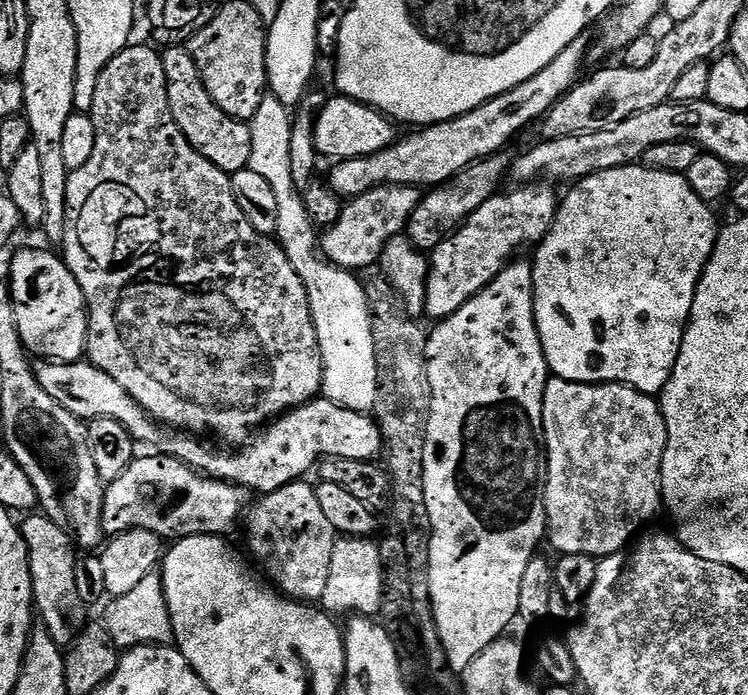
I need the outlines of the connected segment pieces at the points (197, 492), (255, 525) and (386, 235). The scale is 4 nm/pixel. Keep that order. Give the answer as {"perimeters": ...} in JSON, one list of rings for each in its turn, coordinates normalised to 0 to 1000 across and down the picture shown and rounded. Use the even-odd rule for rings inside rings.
{"perimeters":[[[[203,653],[209,656],[183,655],[174,665],[174,671],[168,671],[168,676],[163,676],[163,682],[158,682],[158,688],[143,692],[139,704],[139,721],[136,722],[136,763],[140,773],[148,774],[172,765],[174,763],[201,763],[201,768],[211,768],[221,778],[234,780],[249,774],[250,771],[298,771],[309,773],[309,765],[314,763],[316,753],[328,747],[329,738],[334,731],[334,709],[329,702],[321,702],[316,696],[305,696],[301,691],[283,691],[279,685],[274,685],[270,679],[261,679],[254,671],[249,671],[241,662],[234,662],[230,656],[218,653]]],[[[412,694],[384,696],[377,705],[349,712],[344,719],[348,721],[344,725],[341,721],[330,738],[329,755],[332,788],[348,810],[346,822],[378,856],[392,863],[432,865],[436,837],[441,837],[441,803],[447,803],[452,767],[436,747],[421,701]]],[[[515,268],[501,271],[459,295],[452,319],[432,329],[425,345],[425,361],[439,378],[472,394],[480,386],[507,381],[516,348],[536,338],[544,329],[548,311],[561,291],[564,276],[559,271],[527,271]]]]}

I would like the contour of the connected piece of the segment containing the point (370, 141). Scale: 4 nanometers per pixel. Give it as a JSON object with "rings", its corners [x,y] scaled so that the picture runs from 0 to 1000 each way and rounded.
{"rings":[[[445,137],[445,144],[420,167],[417,191],[422,217],[439,233],[489,227],[516,216],[532,200],[531,180],[511,161],[504,161],[493,150],[480,150],[467,138]]]}

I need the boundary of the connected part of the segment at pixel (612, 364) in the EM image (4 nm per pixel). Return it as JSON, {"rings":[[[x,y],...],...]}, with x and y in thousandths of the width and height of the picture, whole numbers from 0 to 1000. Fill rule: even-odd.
{"rings":[[[860,235],[838,236],[821,245],[805,245],[769,260],[759,278],[753,278],[743,301],[743,312],[735,331],[715,358],[711,374],[714,400],[714,452],[725,504],[730,509],[733,534],[742,545],[761,547],[774,553],[836,553],[866,570],[881,571],[896,550],[901,521],[906,521],[906,504],[912,504],[912,486],[917,481],[920,459],[928,440],[928,423],[941,393],[944,377],[957,353],[960,321],[951,298],[941,292],[922,268],[918,252],[886,247],[878,242],[862,242]]]}

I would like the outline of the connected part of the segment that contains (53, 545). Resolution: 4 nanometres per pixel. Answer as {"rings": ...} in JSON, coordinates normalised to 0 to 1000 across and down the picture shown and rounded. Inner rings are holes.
{"rings":[[[39,741],[37,750],[27,754],[27,767],[32,771],[37,793],[37,813],[43,833],[43,860],[47,879],[56,891],[56,902],[67,906],[67,918],[83,929],[95,928],[107,905],[115,896],[115,871],[104,860],[104,847],[99,833],[99,814],[104,804],[103,790],[96,776],[61,741]]]}

